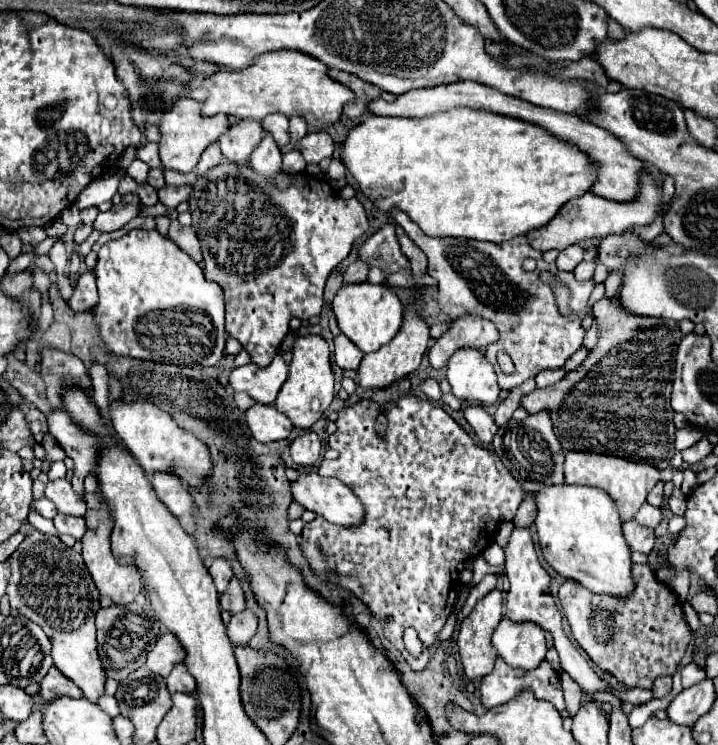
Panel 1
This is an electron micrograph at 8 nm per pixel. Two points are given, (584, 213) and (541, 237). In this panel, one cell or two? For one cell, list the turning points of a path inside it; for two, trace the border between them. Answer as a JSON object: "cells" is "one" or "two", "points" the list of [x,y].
{"cells":"one","points":[[576,215]]}

